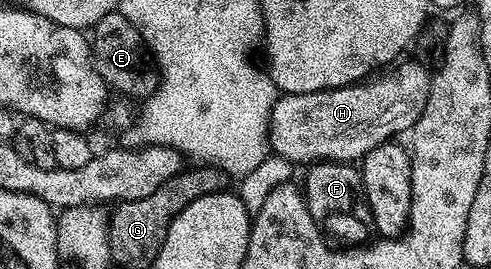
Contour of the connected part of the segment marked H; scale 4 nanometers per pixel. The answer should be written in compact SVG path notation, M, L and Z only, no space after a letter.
M403 60L394 67L399 69L386 71L391 73L383 77L375 76L356 85L345 85L343 89L319 93L282 93L270 116L272 153L298 167L306 167L316 161L354 163L376 146L397 138L397 133L409 134L424 111L424 103L428 103L432 76L423 62L409 60Z

